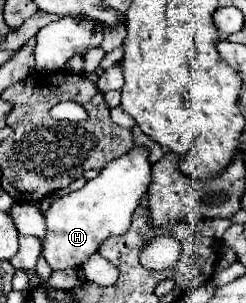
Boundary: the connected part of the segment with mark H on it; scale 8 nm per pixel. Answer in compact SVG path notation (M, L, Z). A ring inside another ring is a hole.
M133 148L103 168L101 174L89 180L81 190L75 190L51 204L45 220L47 232L41 256L53 272L83 266L89 256L99 250L105 238L127 232L133 210L139 206L141 196L147 194L151 184L151 164L147 156L149 152L145 148Z

